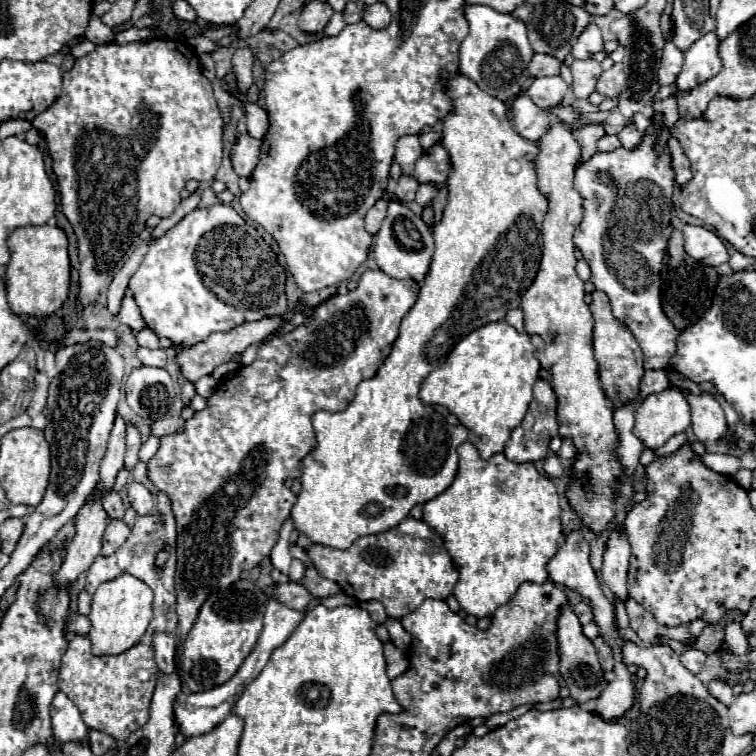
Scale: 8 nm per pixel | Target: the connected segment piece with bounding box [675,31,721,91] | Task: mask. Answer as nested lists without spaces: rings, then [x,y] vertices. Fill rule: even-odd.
[[[711,31],[711,33],[703,35],[701,39],[697,39],[685,51],[683,71],[679,73],[679,77],[675,81],[681,91],[689,91],[719,73],[721,59],[719,59],[717,47],[719,47],[719,37]]]

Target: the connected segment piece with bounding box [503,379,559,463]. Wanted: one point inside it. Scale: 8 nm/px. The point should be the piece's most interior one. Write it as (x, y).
(529, 442)

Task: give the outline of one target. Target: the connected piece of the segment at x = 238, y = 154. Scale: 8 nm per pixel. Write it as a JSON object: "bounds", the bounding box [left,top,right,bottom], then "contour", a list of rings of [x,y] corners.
{"bounds":[233,135,261,177],"contour":[[[243,135],[235,141],[235,147],[233,147],[233,169],[237,175],[243,175],[243,177],[249,177],[257,165],[257,159],[259,159],[259,151],[261,151],[261,141],[259,139],[253,139],[249,135]]]}

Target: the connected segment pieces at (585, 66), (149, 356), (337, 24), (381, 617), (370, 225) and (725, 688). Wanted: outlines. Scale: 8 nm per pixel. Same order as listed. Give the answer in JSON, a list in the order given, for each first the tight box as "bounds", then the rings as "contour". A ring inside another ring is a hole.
[{"bounds":[571,59,603,99],"contour":[[[595,59],[575,61],[571,65],[573,73],[573,93],[577,99],[589,99],[589,95],[595,91],[595,83],[599,81],[599,75],[603,73],[601,63]]]},{"bounds":[137,349,167,367],"contour":[[[155,349],[153,353],[137,353],[137,357],[143,361],[143,365],[149,365],[149,367],[165,367],[167,363],[165,349]]]},{"bounds":[323,13,345,37],"contour":[[[335,13],[335,15],[331,17],[331,21],[327,23],[327,27],[323,29],[323,35],[325,35],[325,37],[339,35],[339,31],[343,31],[343,27],[345,27],[345,23],[343,23],[343,17],[341,17],[339,13]]]},{"bounds":[361,601,387,625],"contour":[[[367,601],[367,603],[363,603],[361,607],[365,607],[365,609],[369,611],[369,615],[373,617],[373,621],[375,621],[375,623],[383,625],[383,623],[387,621],[387,615],[385,615],[385,607],[383,607],[379,601]]]},{"bounds":[365,199,387,235],"contour":[[[379,199],[379,201],[373,205],[373,209],[365,215],[365,231],[367,231],[369,235],[375,235],[375,233],[379,231],[381,223],[383,223],[383,219],[385,219],[385,213],[387,213],[387,201],[385,201],[385,199]]]},{"bounds":[709,679,733,705],"contour":[[[713,679],[709,685],[709,691],[711,691],[711,695],[715,697],[715,699],[719,699],[723,705],[731,705],[731,701],[733,701],[733,689],[731,689],[731,685],[729,683],[725,683],[725,681],[719,681],[719,679]]]}]

